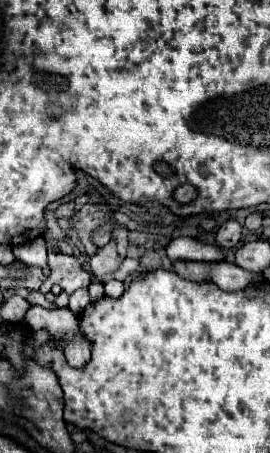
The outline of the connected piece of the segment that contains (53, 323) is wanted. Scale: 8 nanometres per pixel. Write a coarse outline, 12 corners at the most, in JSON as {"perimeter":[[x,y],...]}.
{"perimeter":[[32,306],[24,319],[48,330],[72,368],[90,360],[90,340],[68,308]]}

